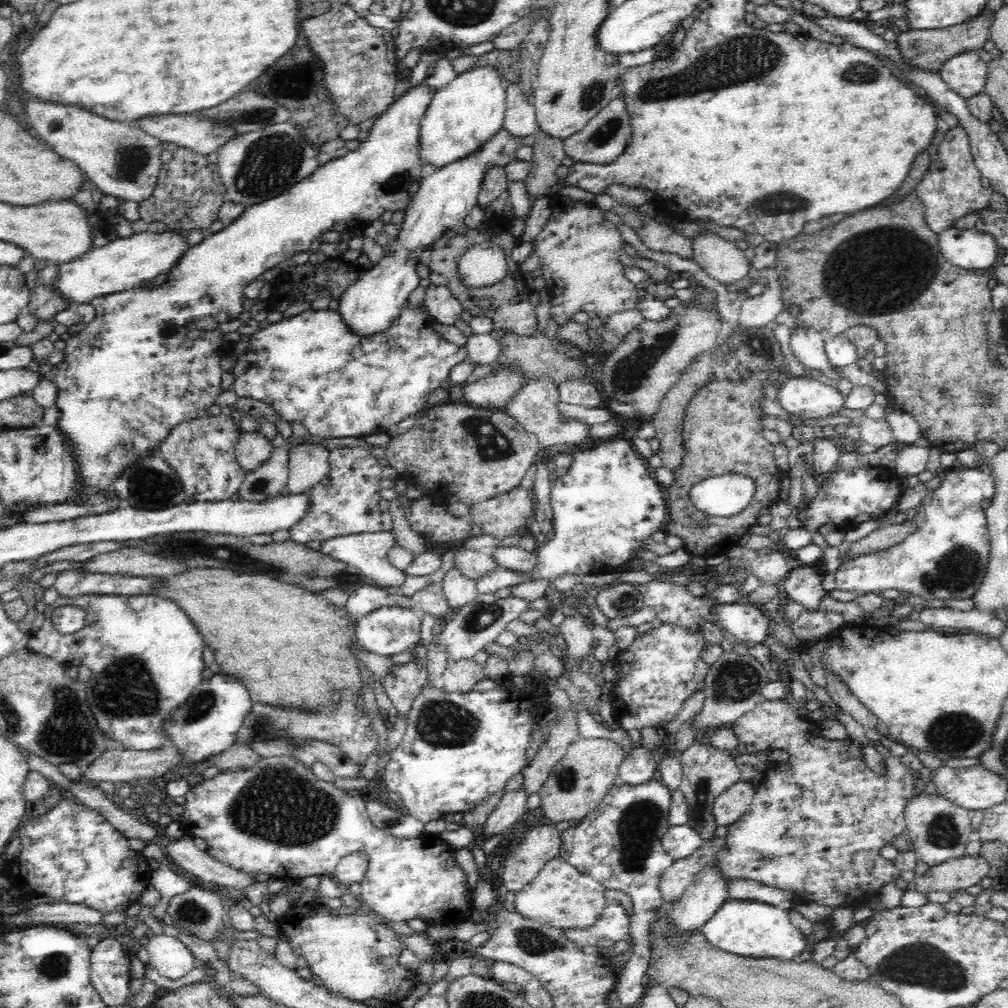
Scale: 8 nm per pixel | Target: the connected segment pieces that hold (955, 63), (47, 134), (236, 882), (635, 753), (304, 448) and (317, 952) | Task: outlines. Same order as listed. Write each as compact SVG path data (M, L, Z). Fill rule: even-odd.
M966 50L944 60L944 64L938 66L938 72L950 90L968 98L972 94L982 94L988 62L984 62L976 50Z
M30 102L26 106L26 122L30 130L50 144L58 154L70 158L82 166L90 176L96 190L122 198L124 202L146 202L154 198L160 170L162 170L162 140L144 132L136 124L124 126L120 122L110 122L98 118L86 110Z
M180 834L176 844L158 842L158 846L164 848L178 866L182 866L186 872L194 874L196 878L202 878L204 882L214 882L218 886L226 886L232 892L244 890L246 886L254 884L254 880L248 878L246 874L236 872L234 868L228 868L228 866L216 862L214 858L206 856L202 850L198 850L194 844L194 838L188 834Z
M638 744L638 748L634 748L628 758L620 764L620 776L618 776L618 784L640 784L650 780L652 776L658 776L658 756L654 756L654 752L650 752L646 746Z
M324 444L290 446L290 478L278 498L306 496L330 472L330 450Z
M310 902L308 906L290 908L276 924L280 936L288 938L294 956L306 960L312 976L318 976L326 990L350 1002L362 1004L376 998L386 1006L398 1006L416 986L414 972L406 972L398 964L406 948L404 940L388 924L378 924L370 916L332 914L322 904Z

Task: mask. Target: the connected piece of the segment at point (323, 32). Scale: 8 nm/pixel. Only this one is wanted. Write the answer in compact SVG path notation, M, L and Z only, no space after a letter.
M330 4L328 12L302 20L310 50L326 64L326 86L338 98L342 112L350 116L350 124L362 124L376 114L390 110L398 72L396 56L396 38L392 30L374 28L366 20L358 18L350 4Z

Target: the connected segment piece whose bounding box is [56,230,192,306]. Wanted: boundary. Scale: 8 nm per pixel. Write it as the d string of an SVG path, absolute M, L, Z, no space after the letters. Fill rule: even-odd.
M172 230L162 234L142 232L130 238L118 238L106 246L96 248L90 256L80 258L78 262L62 264L56 286L78 306L90 304L94 298L100 296L146 286L148 280L160 274L170 274L172 270L176 270L176 266L182 264L182 258L186 258L186 254L190 254L192 248L186 238L188 238L186 232L172 232Z

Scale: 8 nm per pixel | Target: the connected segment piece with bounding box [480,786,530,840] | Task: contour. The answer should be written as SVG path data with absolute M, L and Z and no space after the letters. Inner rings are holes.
M526 786L520 788L510 788L504 798L500 800L500 804L496 806L496 810L490 814L486 826L486 832L480 836L482 840L494 838L498 834L504 834L506 830L514 828L514 824L528 812L526 810L526 800L528 800L530 792Z

